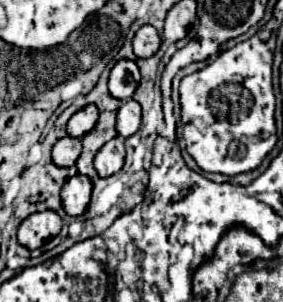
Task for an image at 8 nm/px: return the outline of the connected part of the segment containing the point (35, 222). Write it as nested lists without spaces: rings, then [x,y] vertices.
[[[54,211],[32,213],[18,227],[18,243],[28,249],[38,249],[48,239],[56,237],[60,229],[62,229],[62,219],[58,213]]]

